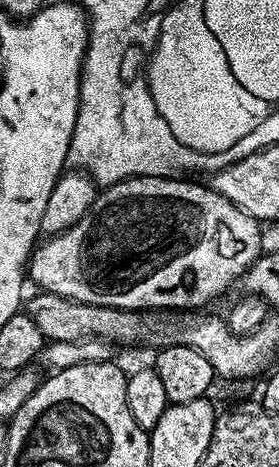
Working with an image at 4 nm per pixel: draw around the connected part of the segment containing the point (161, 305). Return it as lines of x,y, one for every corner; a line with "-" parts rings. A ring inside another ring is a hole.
172,176
165,177
128,177
114,185
102,188
97,194
95,203
67,231
52,234
48,239
42,240
33,250
29,258
27,277
30,282
37,284
38,290
63,295
67,299
75,299
79,303
95,303
103,307
119,307
120,309
136,309
138,311
193,311
196,305
205,305
208,301
216,299
220,293
225,293
233,284
244,278
257,258
262,256
261,229
262,226
251,215
247,215
231,199
216,193
208,184
196,185
193,181
173,181

